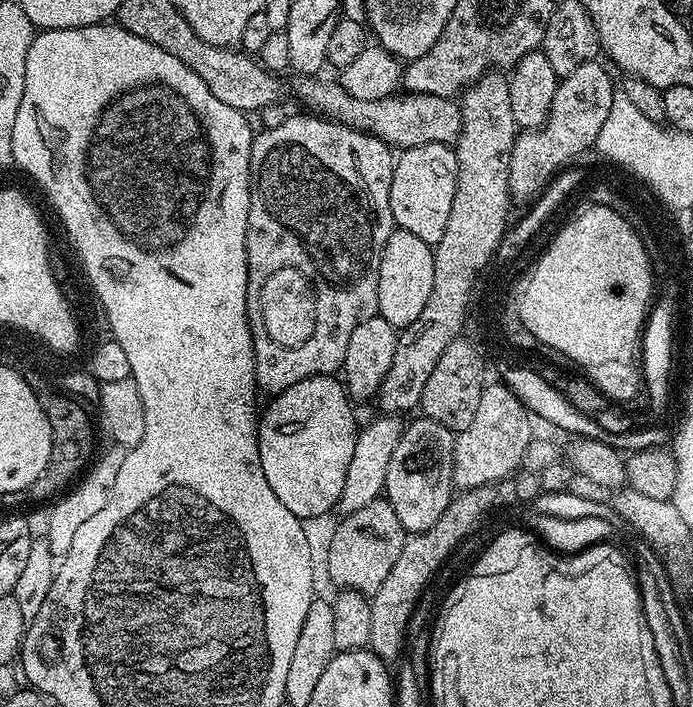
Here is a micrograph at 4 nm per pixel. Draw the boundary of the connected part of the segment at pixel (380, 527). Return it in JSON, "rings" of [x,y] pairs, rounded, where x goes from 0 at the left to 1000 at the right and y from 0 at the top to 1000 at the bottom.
{"rings":[[[557,704],[504,724],[495,734],[473,764],[473,815],[486,833],[519,837],[535,846],[563,812],[569,795],[574,795],[574,784],[580,784],[586,762],[583,745]]]}

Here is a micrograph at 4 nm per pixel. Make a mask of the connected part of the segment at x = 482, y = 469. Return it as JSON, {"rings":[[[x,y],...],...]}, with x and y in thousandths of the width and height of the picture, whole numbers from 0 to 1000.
{"rings":[[[716,540],[696,552],[690,581],[672,608],[657,612],[652,631],[652,682],[659,692],[674,693],[703,685],[720,686],[739,666],[749,663],[755,644],[768,628],[769,590],[752,583],[752,573]]]}

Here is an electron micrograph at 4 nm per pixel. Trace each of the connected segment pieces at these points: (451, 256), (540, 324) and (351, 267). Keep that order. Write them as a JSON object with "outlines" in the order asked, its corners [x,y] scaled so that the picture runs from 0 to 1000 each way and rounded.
{"outlines":[[[[716,99],[700,105],[670,126],[661,146],[667,184],[655,205],[658,267],[638,342],[628,345],[623,359],[626,410],[620,410],[620,423],[609,444],[603,444],[603,450],[597,450],[597,455],[571,477],[569,512],[563,512],[563,525],[557,535],[551,535],[551,546],[540,562],[541,570],[548,570],[547,581],[554,586],[579,586],[593,577],[606,577],[609,550],[615,547],[632,506],[638,506],[638,495],[644,495],[644,489],[670,468],[670,431],[683,386],[696,385],[704,358],[719,356],[736,322],[733,293],[742,289],[736,269],[736,229],[747,182],[729,109]]],[[[856,287],[854,294],[848,294],[844,300],[837,300],[802,335],[797,339],[797,347],[786,354],[779,362],[779,369],[766,380],[766,390],[756,403],[756,414],[753,416],[753,444],[762,451],[762,458],[776,472],[782,472],[782,481],[794,484],[794,494],[798,499],[810,498],[814,504],[821,504],[821,511],[831,511],[834,506],[846,506],[848,509],[863,509],[880,506],[882,504],[900,504],[900,496],[912,492],[912,479],[924,475],[929,468],[932,448],[938,440],[938,431],[942,429],[941,419],[941,382],[944,388],[944,373],[938,365],[937,352],[925,338],[925,330],[919,327],[908,311],[905,304],[893,306],[887,298],[887,293],[876,289]]],[[[439,161],[444,164],[421,164],[417,170],[410,170],[405,175],[398,175],[394,181],[387,181],[382,187],[371,185],[364,195],[364,211],[361,212],[361,246],[364,248],[364,267],[361,269],[361,303],[358,304],[359,324],[381,322],[381,328],[387,332],[387,347],[382,348],[381,356],[387,364],[380,368],[369,359],[359,361],[358,365],[358,460],[364,468],[364,488],[369,496],[369,547],[377,556],[397,557],[418,552],[418,546],[424,546],[424,540],[436,540],[436,535],[447,535],[449,532],[478,532],[489,528],[496,519],[496,508],[499,506],[499,489],[505,484],[505,472],[511,472],[512,464],[528,455],[528,450],[544,446],[545,443],[545,382],[548,380],[548,366],[551,365],[551,354],[557,348],[557,342],[563,337],[563,331],[569,327],[566,304],[563,303],[563,257],[566,256],[566,233],[569,231],[569,215],[561,205],[553,204],[543,192],[534,192],[528,187],[512,187],[509,181],[499,180],[498,175],[486,175],[472,167],[463,167],[456,161]]]]}

